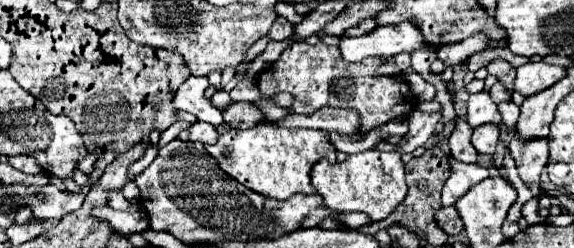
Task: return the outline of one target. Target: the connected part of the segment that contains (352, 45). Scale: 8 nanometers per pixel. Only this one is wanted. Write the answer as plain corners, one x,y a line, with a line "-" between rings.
406,23
376,27
372,33
362,37
342,37
340,51
346,61
362,61
366,57
394,57
398,53
414,53
414,51
428,51
434,53
434,47
422,39
418,27

